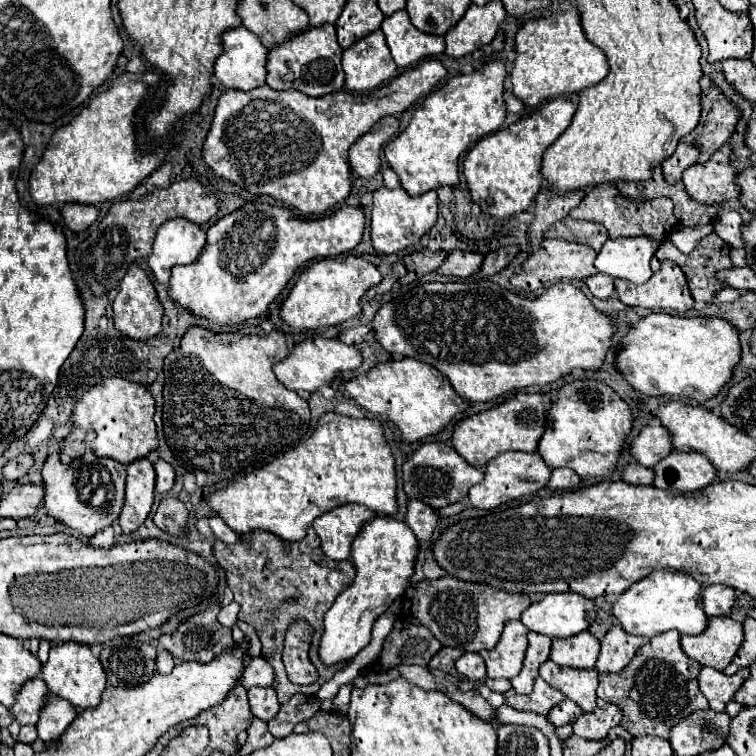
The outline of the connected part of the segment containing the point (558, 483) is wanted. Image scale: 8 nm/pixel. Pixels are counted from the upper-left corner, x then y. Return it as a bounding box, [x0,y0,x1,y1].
[547,468,581,492]

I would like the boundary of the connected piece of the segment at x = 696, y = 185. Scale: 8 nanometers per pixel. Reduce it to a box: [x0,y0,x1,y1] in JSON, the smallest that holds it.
[683,144,739,204]

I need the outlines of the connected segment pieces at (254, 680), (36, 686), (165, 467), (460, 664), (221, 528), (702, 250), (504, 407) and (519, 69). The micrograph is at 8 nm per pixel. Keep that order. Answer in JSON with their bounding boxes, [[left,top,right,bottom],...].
[[241,656,275,688],[9,676,49,726],[155,460,175,494],[457,652,487,680],[209,516,241,544],[651,234,733,304],[453,394,547,468],[511,8,609,106]]

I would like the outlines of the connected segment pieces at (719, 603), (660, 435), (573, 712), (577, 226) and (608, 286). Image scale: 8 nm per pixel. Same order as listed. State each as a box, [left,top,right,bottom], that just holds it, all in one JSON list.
[[703,584,737,618],[631,422,673,466],[549,698,583,726],[547,216,609,252],[585,272,615,300]]

